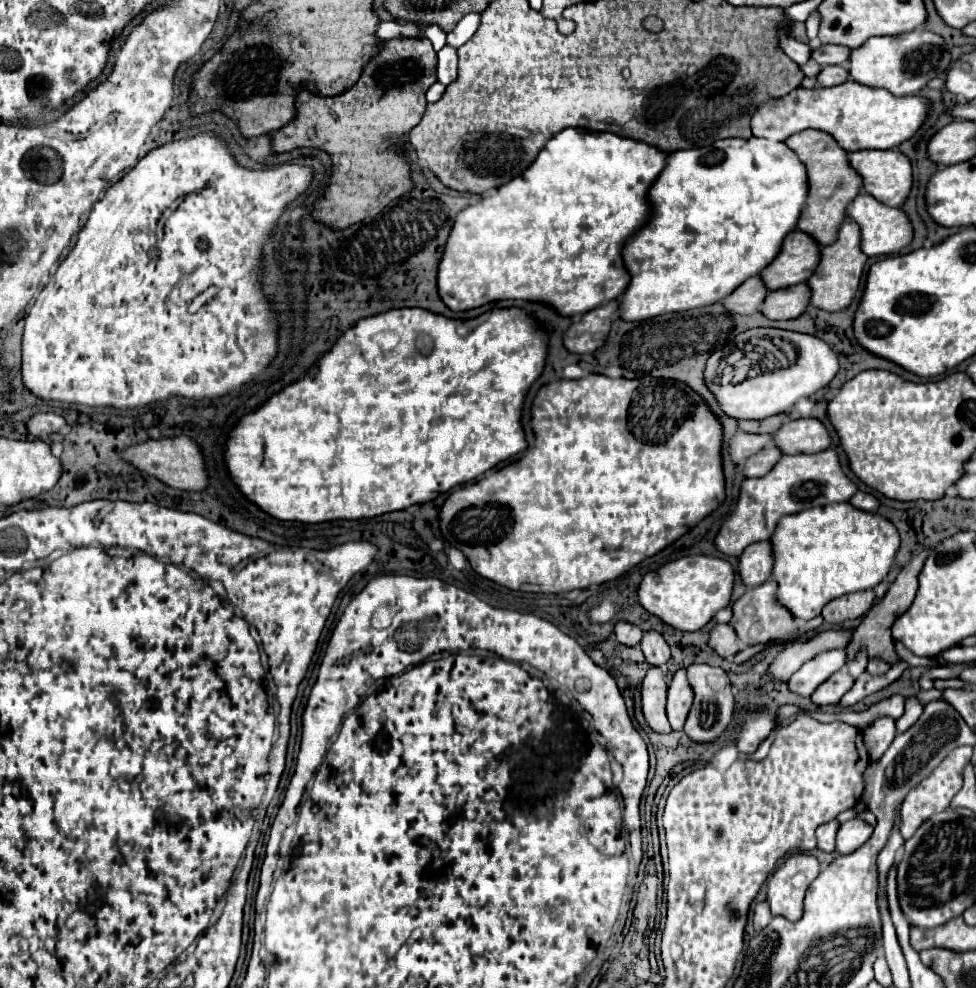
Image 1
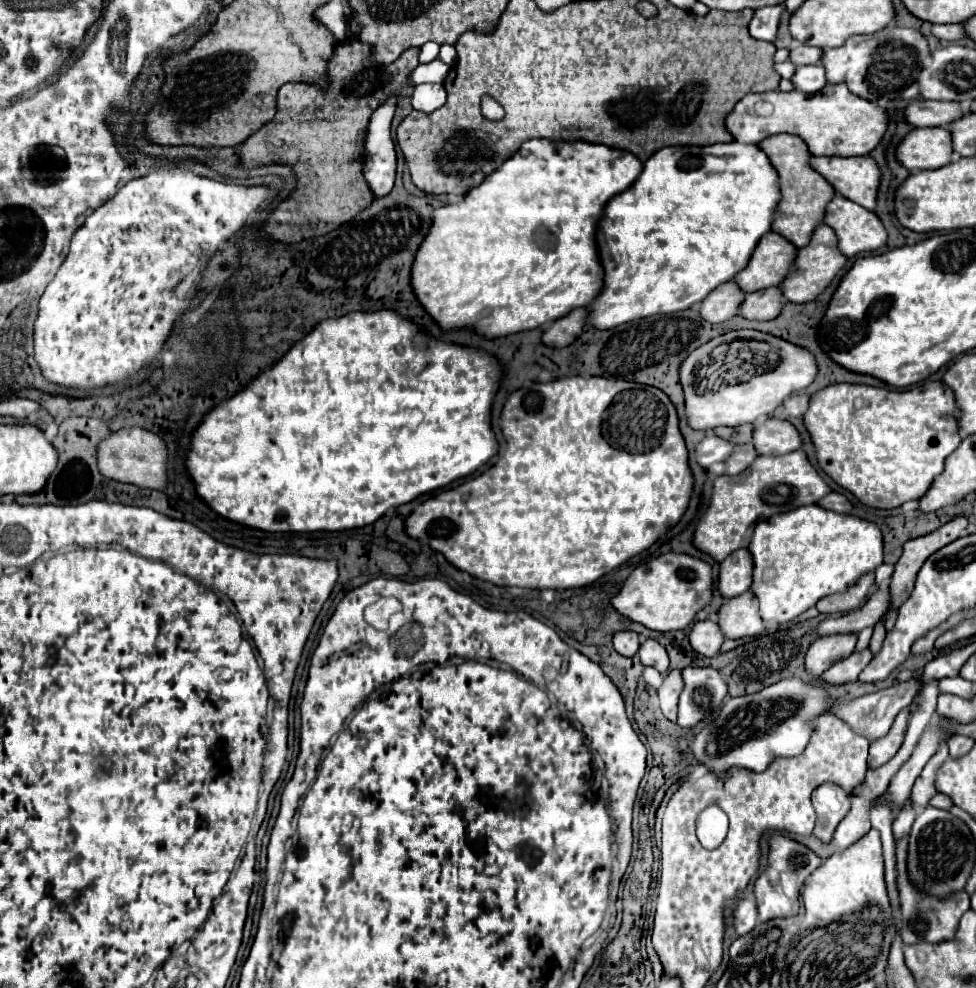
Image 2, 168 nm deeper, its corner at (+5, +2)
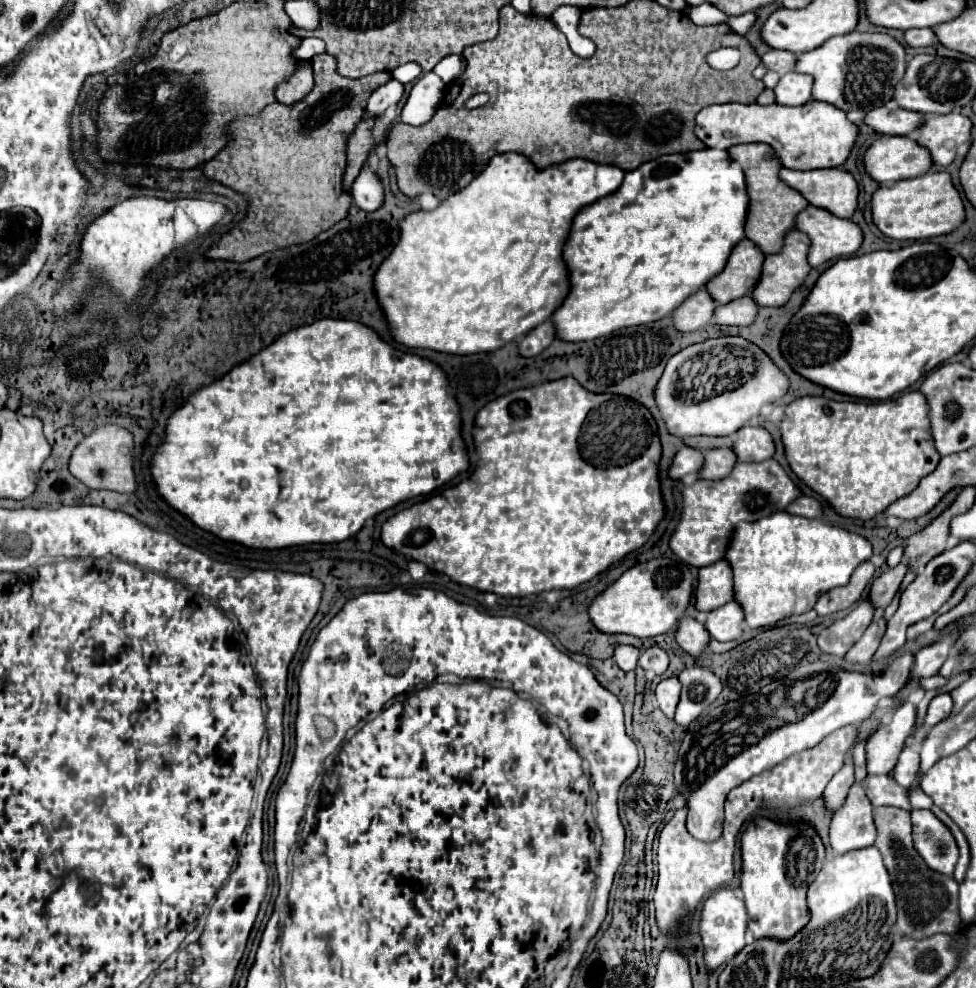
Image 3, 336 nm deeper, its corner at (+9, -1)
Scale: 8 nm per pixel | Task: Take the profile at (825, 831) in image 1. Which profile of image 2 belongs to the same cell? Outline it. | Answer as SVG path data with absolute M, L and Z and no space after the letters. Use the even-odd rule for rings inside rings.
M828 782L812 792L812 802L818 816L814 836L822 842L830 842L836 826L850 810L850 794L838 784Z

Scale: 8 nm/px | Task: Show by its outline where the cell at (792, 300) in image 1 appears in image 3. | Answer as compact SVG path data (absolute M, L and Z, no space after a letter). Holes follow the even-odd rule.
M752 295L740 297L726 305L716 307L716 323L718 325L752 325L758 317L758 305L752 301Z

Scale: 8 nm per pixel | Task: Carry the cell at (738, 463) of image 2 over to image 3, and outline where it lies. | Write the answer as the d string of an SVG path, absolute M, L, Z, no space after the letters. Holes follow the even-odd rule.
M730 447L706 451L704 457L706 457L706 461L704 461L704 467L702 467L700 475L702 475L702 479L712 479L712 481L728 477L730 471L734 469L734 465L738 463L736 453L732 453Z

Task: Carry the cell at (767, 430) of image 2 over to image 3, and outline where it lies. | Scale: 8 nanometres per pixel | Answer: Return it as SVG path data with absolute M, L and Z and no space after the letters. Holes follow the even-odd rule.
M742 427L734 433L734 451L738 461L766 461L774 457L776 445L764 427Z

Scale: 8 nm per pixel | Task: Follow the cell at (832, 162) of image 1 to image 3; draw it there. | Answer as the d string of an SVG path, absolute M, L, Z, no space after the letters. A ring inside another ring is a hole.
M746 143L746 145L734 145L728 151L730 157L736 159L746 173L746 183L750 193L746 237L752 239L766 255L778 253L780 245L784 245L784 233L796 227L796 213L800 213L800 209L806 209L808 201L804 201L804 195L796 193L796 189L780 181L782 165L780 161L776 161L776 153L772 153L770 145Z

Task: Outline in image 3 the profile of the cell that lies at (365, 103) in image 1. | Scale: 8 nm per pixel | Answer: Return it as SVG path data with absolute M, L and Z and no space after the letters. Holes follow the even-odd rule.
M328 53L314 55L314 89L304 99L292 105L274 101L260 117L232 121L228 145L204 163L204 173L210 179L252 199L252 211L208 251L210 259L246 261L268 251L306 243L348 215L352 195L342 187L348 137L362 121L372 91L388 83L392 75L386 71L348 79L336 67L336 57Z

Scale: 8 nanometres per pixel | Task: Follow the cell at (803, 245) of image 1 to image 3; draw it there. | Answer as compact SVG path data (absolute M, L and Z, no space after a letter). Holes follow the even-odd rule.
M744 239L732 251L726 269L714 277L706 289L720 303L730 303L738 297L752 293L752 285L756 285L756 277L760 277L760 265L764 263L764 253L752 245L752 241Z

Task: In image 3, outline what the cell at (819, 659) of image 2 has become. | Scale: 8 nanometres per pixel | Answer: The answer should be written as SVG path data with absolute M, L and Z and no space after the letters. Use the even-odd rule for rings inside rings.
M862 599L846 617L834 621L818 635L818 647L826 655L844 657L846 651L864 635L872 621L872 605L868 599Z

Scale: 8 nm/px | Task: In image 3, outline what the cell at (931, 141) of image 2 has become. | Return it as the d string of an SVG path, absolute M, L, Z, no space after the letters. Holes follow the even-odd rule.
M892 135L892 137L882 137L876 139L870 149L866 151L864 157L864 165L866 171L870 173L872 179L876 179L878 183L894 183L898 179L910 179L910 177L918 177L924 175L932 169L932 157L928 157L928 149L924 149L922 145L916 145L914 139L910 137L900 137L900 135Z

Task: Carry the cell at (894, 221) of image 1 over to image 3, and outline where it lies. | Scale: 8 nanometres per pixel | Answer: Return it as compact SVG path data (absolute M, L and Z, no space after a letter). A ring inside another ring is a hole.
M806 207L796 219L796 229L812 239L808 253L812 267L828 263L830 259L850 257L864 243L864 233L852 219L832 217L826 209Z

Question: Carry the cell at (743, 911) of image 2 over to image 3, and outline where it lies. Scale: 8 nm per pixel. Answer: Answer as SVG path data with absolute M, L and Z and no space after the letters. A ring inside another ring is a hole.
M722 889L710 895L702 907L702 921L700 921L700 935L706 951L704 955L706 967L716 969L722 963L730 961L746 945L746 929L748 929L748 917L746 917L744 899L740 893L732 889Z

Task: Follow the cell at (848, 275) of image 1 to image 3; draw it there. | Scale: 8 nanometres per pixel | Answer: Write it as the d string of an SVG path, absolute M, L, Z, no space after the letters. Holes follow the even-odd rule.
M792 229L786 235L784 249L776 255L766 257L764 267L762 267L762 277L756 285L756 289L752 291L752 297L762 307L786 305L788 299L792 297L792 293L804 283L804 279L808 277L810 271L812 271L812 265L808 265L808 237L804 237L804 233L800 233L798 229Z

